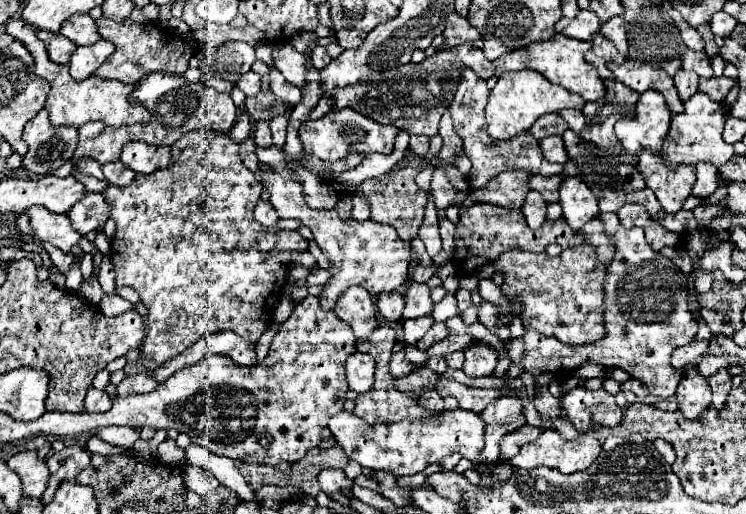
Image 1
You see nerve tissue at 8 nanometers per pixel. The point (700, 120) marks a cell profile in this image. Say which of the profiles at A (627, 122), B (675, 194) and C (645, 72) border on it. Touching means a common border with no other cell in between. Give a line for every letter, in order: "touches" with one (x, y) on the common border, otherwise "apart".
A: touches (668, 129)
B: touches (686, 165)
C: touches (681, 111)

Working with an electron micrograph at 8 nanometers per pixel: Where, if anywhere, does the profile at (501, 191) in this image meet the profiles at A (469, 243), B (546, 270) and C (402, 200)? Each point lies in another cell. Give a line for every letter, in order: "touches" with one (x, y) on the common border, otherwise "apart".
A: touches (499, 206)
B: apart
C: apart

